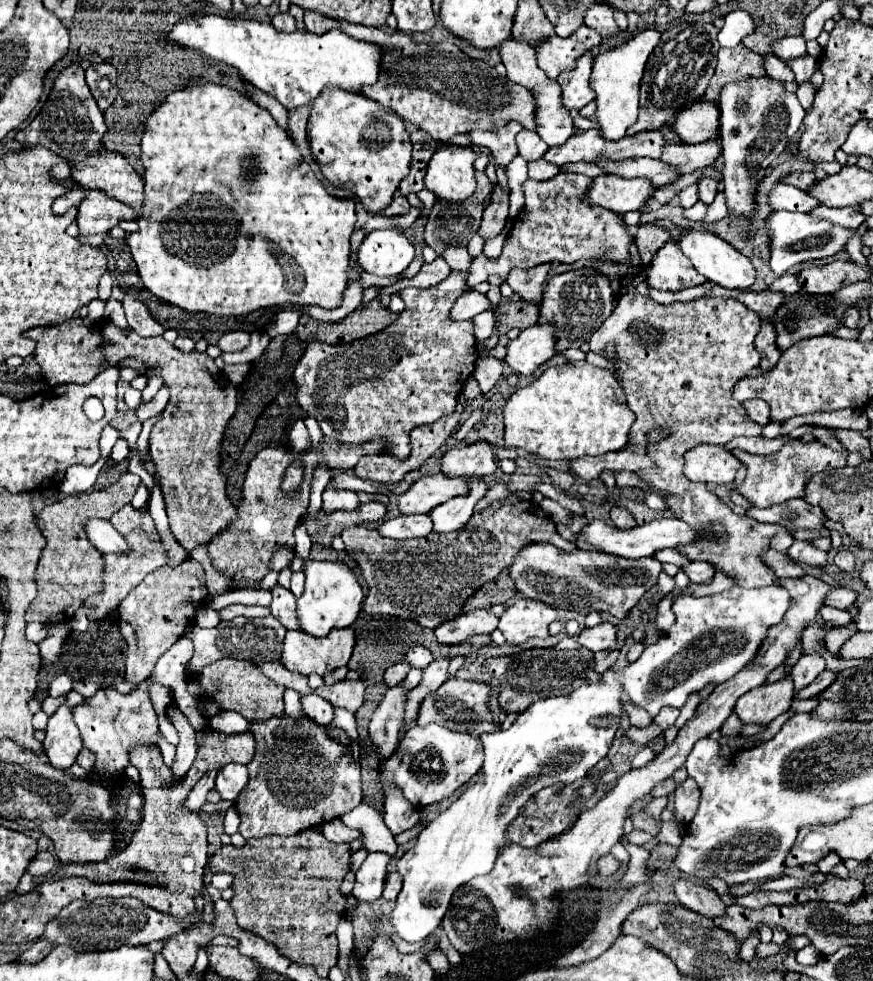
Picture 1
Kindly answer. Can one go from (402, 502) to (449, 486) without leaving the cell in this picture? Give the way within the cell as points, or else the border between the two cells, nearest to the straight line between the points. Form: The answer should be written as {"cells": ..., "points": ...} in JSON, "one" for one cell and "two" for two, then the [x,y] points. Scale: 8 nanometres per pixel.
{"cells":"one","points":[[423,492]]}

